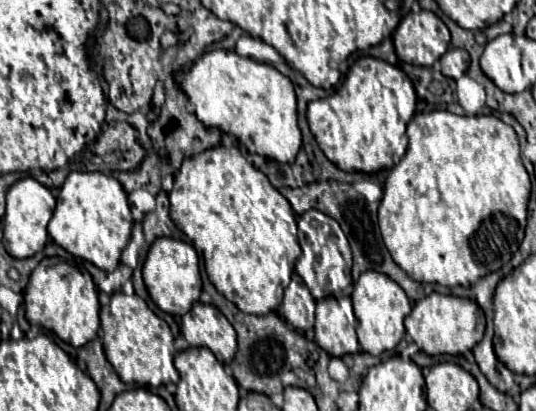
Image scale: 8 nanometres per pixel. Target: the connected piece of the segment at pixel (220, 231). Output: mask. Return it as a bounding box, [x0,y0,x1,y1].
[168,142,302,314]

